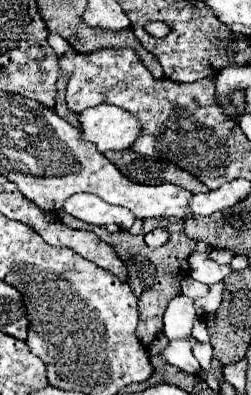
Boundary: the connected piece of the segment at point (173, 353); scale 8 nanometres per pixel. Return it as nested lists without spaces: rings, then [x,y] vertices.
[[[189,340],[169,342],[169,346],[163,350],[163,360],[169,360],[169,364],[181,368],[187,374],[199,374],[201,372],[201,366],[191,352],[191,342]]]

